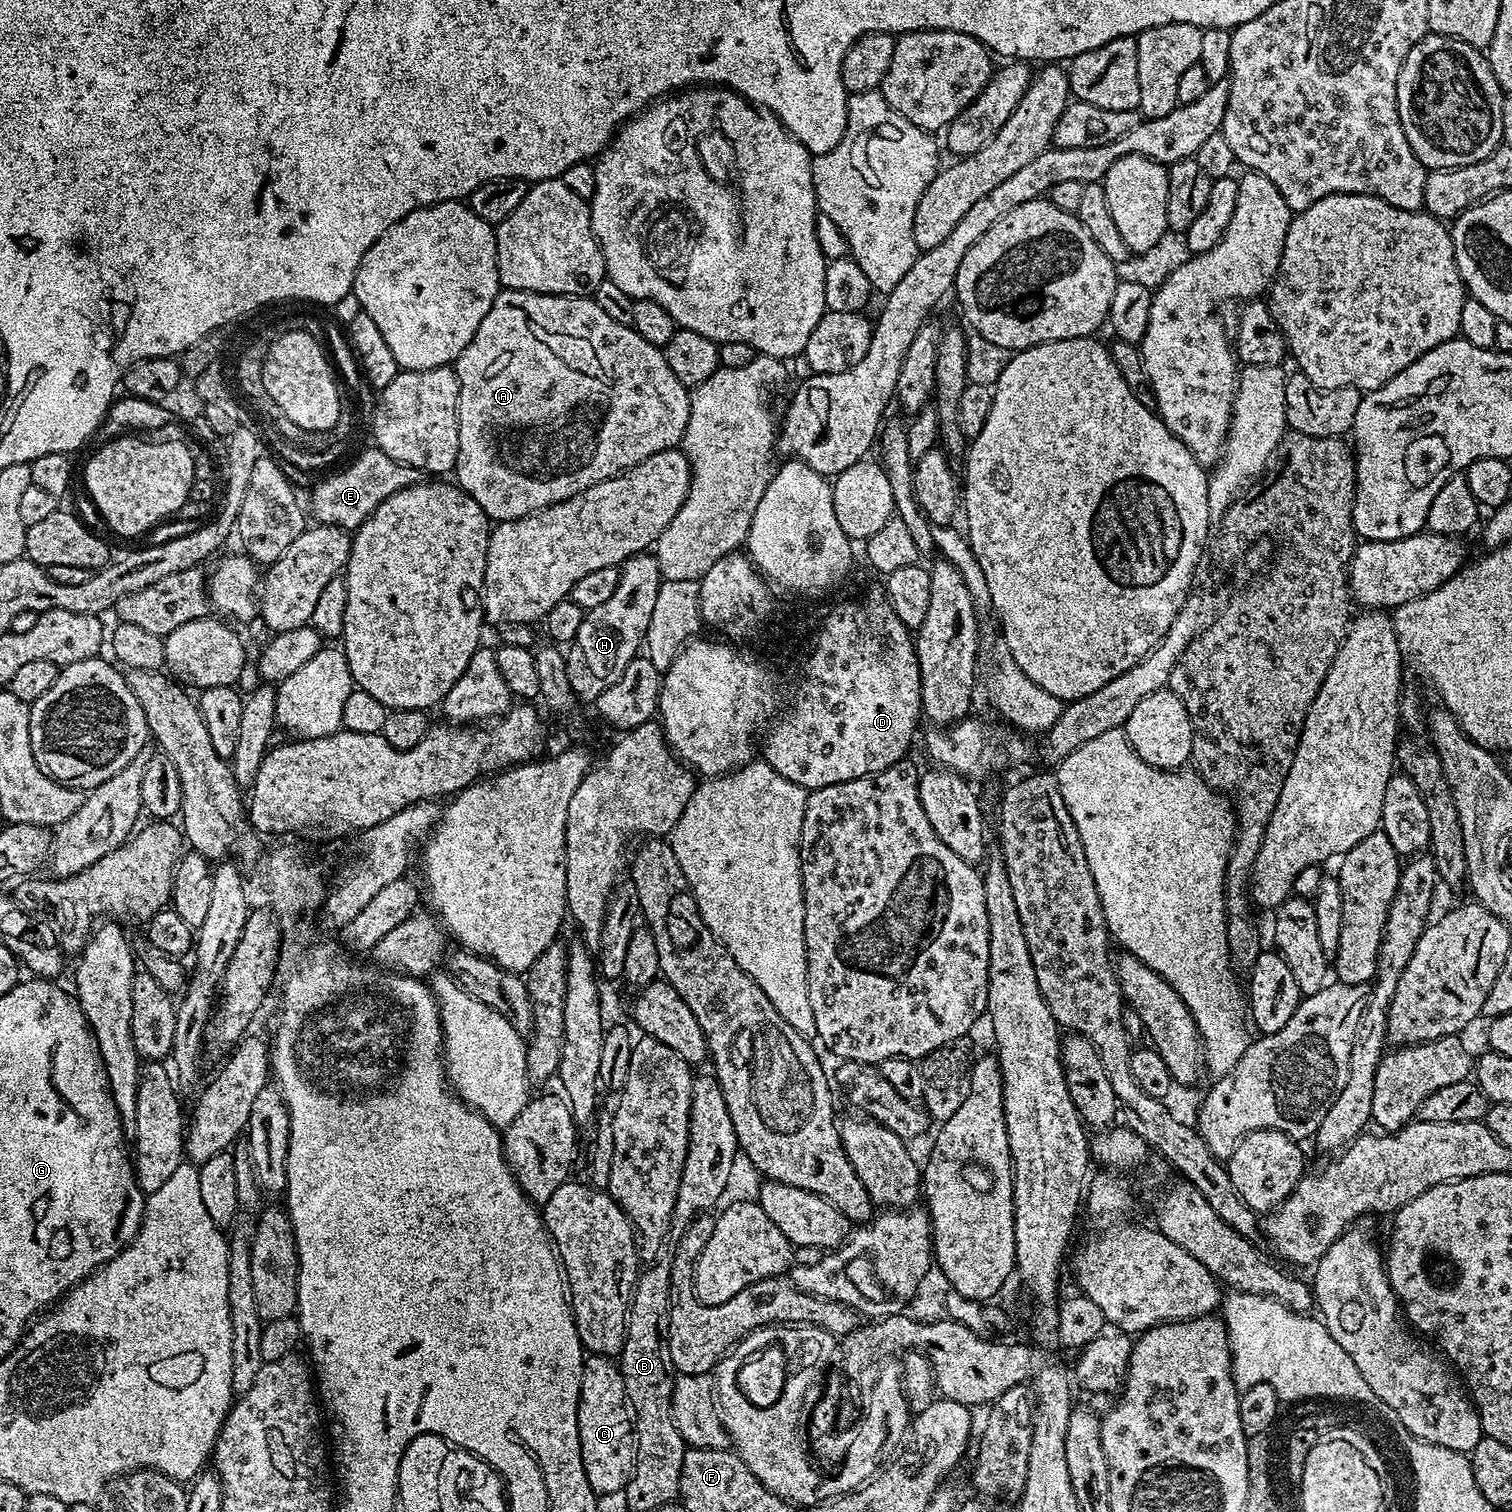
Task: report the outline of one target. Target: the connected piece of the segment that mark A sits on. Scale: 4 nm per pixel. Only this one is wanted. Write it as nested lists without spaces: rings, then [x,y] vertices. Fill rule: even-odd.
[[[501,290],[494,298],[490,310],[481,316],[474,338],[465,343],[462,354],[454,361],[454,367],[460,383],[460,397],[456,403],[458,458],[454,480],[496,522],[517,520],[532,512],[549,508],[552,504],[569,500],[574,494],[598,482],[609,480],[611,476],[618,476],[621,472],[638,466],[638,462],[650,458],[650,454],[677,447],[684,439],[686,422],[690,418],[692,398],[689,389],[678,382],[678,378],[674,378],[674,370],[670,370],[663,351],[646,342],[646,338],[642,338],[642,334],[638,334],[631,326],[614,322],[614,318],[604,313],[595,299],[587,296],[547,296],[541,292]]]

